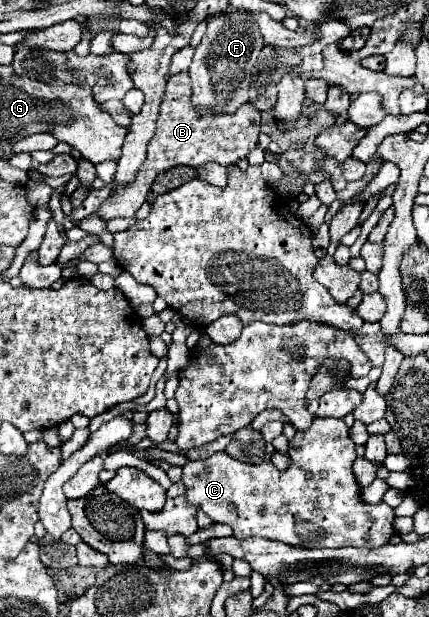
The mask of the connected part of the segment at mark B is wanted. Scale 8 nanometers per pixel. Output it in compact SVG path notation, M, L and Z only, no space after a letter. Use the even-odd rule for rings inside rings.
M187 72L173 74L167 82L155 136L147 144L147 158L143 162L143 168L139 168L135 180L131 180L131 184L127 184L127 188L123 188L123 192L119 192L119 196L111 196L101 202L101 206L95 214L103 222L107 222L111 218L121 218L121 216L125 216L125 218L135 216L139 206L147 200L147 192L159 172L165 172L175 166L197 168L207 162L217 162L221 166L233 166L257 146L261 114L255 106L243 104L233 114L223 112L217 116L213 110L197 110L191 102L191 96L193 96L193 90L191 90L189 74Z

